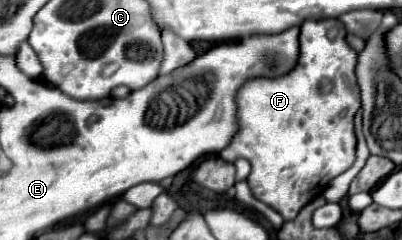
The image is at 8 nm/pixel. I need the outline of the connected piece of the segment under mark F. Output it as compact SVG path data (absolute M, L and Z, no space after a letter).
M338 19L306 21L300 37L300 61L294 71L278 79L250 79L240 89L238 121L240 131L232 143L220 153L227 162L244 157L252 165L248 185L252 195L276 209L284 221L296 219L298 211L308 205L336 175L344 173L356 159L356 137L354 137L354 115L360 109L360 91L356 85L356 57L358 53L346 41L346 29Z

